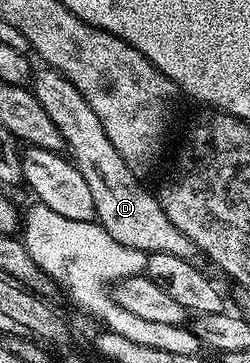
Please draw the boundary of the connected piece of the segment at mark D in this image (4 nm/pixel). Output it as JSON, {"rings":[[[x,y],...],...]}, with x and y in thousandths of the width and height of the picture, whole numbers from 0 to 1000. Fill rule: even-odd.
{"rings":[[[176,179],[132,204],[120,245],[136,267],[152,267],[152,289],[184,300],[200,333],[232,344],[264,397],[268,424],[304,463],[344,488],[344,510],[360,510],[360,534],[376,543],[380,609],[400,614],[456,653],[460,664],[536,689],[580,697],[696,697],[696,708],[728,708],[776,727],[804,722],[808,705],[792,675],[744,653],[664,598],[636,545],[572,515],[564,496],[512,460],[512,446],[440,399],[440,377],[424,377],[424,355],[408,355],[408,333],[392,333],[376,300],[344,289],[344,267],[280,234],[280,223],[248,201]]]}

